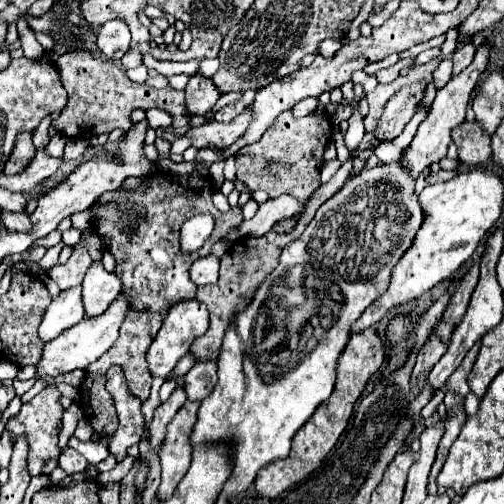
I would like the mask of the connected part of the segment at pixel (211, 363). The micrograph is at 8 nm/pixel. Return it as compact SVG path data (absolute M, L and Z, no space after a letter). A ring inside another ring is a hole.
M217 359L197 361L185 375L183 387L189 399L205 399L217 385Z

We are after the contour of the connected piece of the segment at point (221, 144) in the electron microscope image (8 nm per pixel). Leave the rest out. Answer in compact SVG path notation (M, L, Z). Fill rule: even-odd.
M249 105L233 121L229 121L225 125L213 121L213 123L207 123L201 127L191 127L187 131L187 137L193 139L193 147L197 147L197 149L205 149L207 145L225 149L225 147L233 145L239 137L243 137L243 133L247 131L251 121L253 121L253 109Z

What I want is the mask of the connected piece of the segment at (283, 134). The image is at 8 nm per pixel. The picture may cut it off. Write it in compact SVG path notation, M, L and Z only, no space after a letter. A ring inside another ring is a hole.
M283 111L275 123L265 131L265 135L251 145L245 145L237 157L237 179L241 179L249 189L263 189L269 197L279 197L283 193L293 195L299 201L307 201L309 195L321 185L319 169L323 165L323 151L331 141L333 129L329 117L293 117L291 111Z

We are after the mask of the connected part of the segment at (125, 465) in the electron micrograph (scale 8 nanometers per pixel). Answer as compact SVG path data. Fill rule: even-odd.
M125 457L121 463L117 463L115 465L115 469L111 469L111 471L105 471L105 473L99 473L99 477L97 477L97 481L101 483L101 485L107 485L107 483L117 483L117 481L121 481L125 475L127 475L127 471L131 469L131 463L133 463L135 459L133 457Z

